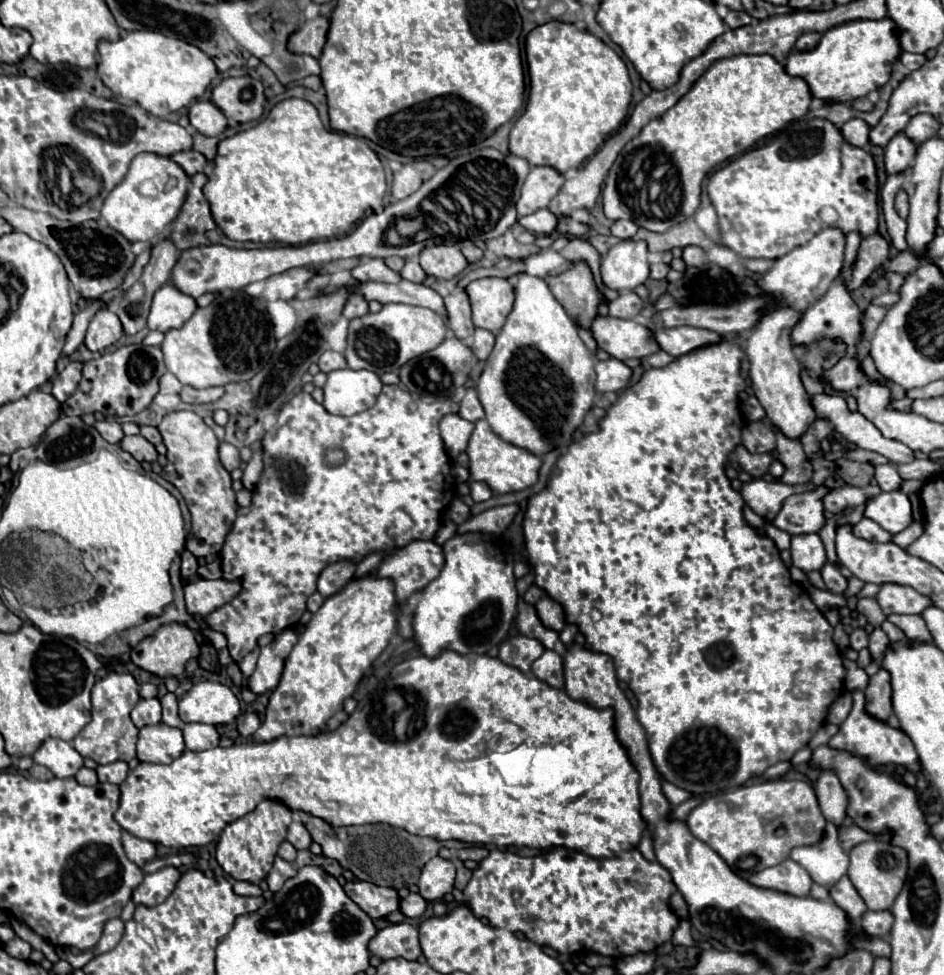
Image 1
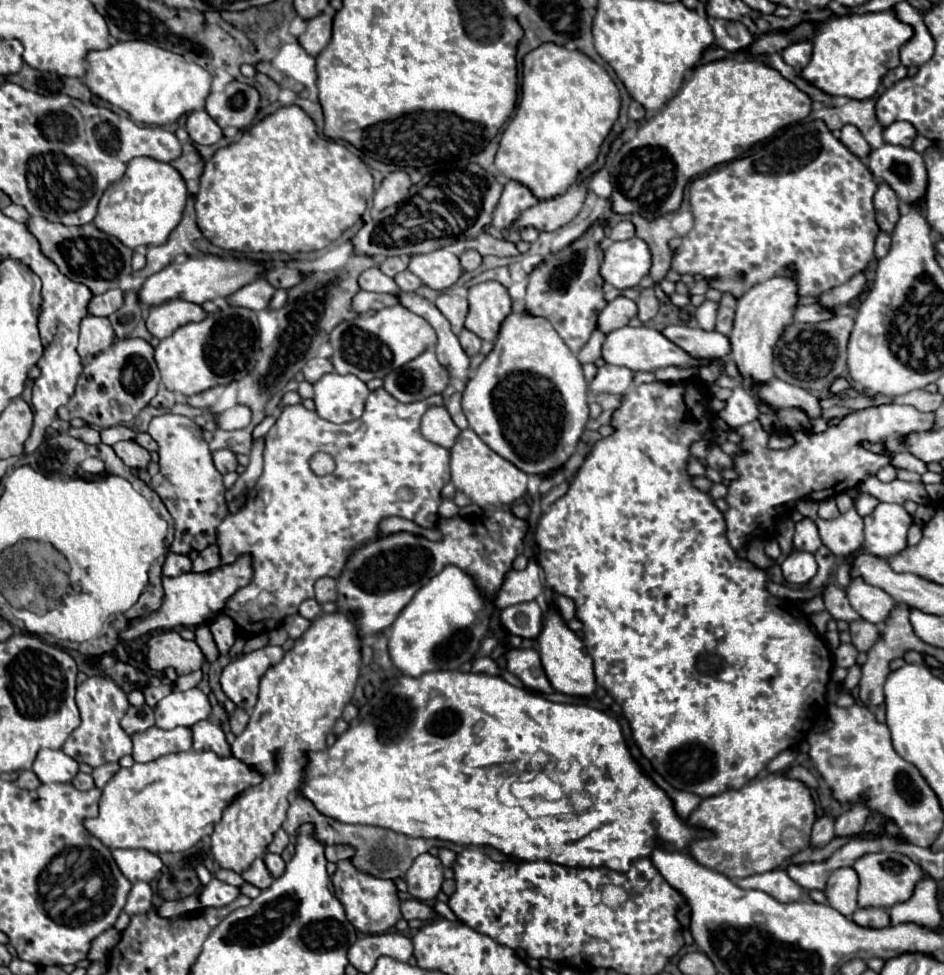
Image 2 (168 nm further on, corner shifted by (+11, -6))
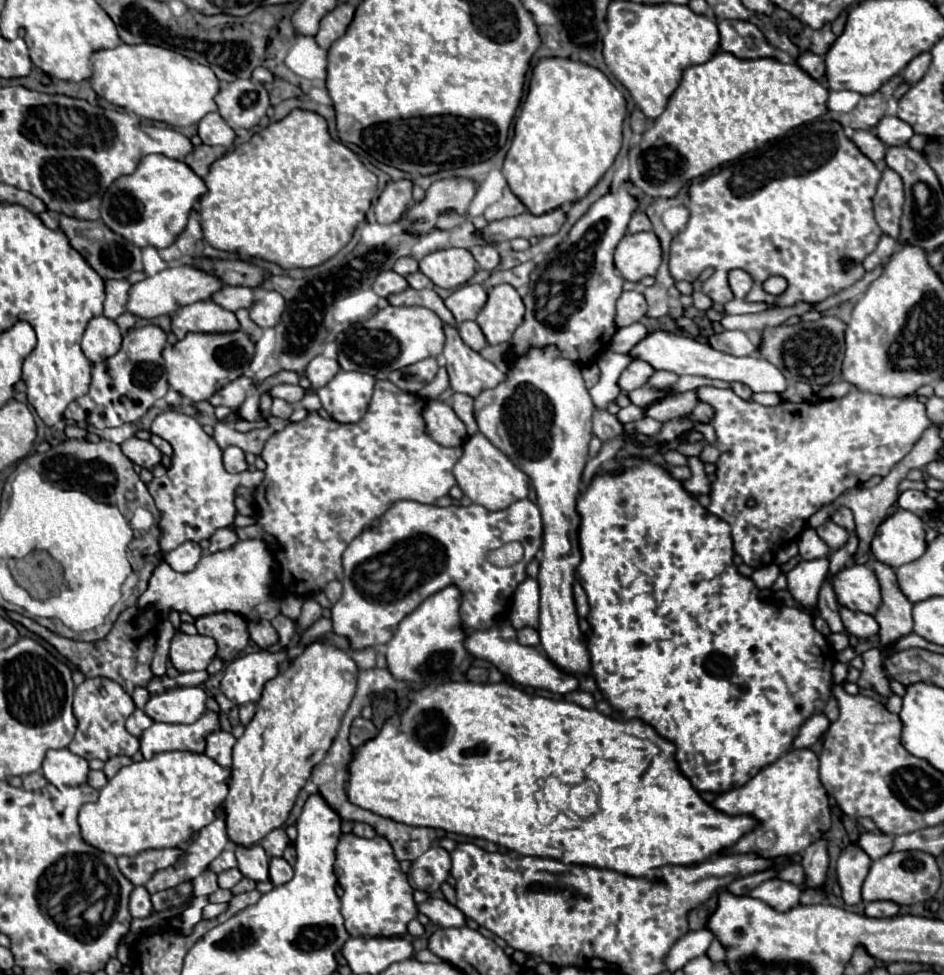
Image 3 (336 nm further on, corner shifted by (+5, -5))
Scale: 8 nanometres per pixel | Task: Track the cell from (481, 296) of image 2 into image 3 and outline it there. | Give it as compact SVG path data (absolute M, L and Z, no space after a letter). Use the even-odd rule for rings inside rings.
M501 284L489 290L489 300L477 316L477 324L483 330L489 344L509 342L515 328L523 322L525 306L517 290L509 284Z

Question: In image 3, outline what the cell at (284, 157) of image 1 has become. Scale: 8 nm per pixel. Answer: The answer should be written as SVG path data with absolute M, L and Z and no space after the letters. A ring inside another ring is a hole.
M293 110L283 120L273 122L265 130L253 134L249 142L237 146L235 150L227 152L223 158L215 160L211 170L209 170L209 174L207 174L207 178L205 178L205 186L207 186L207 194L199 202L199 216L201 216L203 236L213 248L225 250L225 252L237 252L239 256L261 258L261 260L267 260L267 262L273 262L273 264L281 266L283 270L291 270L291 268L313 268L313 266L319 266L325 260L333 258L351 240L357 224L365 220L365 214L367 214L367 210L371 206L371 198L373 198L375 188L377 188L377 176L363 166L363 162L355 156L355 152L351 152L345 144L335 142L331 138L331 134L327 130L327 122L325 122L323 116L319 116L315 112L307 112L307 110Z

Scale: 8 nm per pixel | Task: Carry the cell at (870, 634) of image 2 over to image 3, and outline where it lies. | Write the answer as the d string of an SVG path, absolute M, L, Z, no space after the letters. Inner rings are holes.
M873 648L873 650L863 652L861 656L863 656L863 670L861 670L861 676L857 680L857 686L865 688L865 690L875 690L879 696L889 698L893 692L889 686L889 676L883 668L881 650Z

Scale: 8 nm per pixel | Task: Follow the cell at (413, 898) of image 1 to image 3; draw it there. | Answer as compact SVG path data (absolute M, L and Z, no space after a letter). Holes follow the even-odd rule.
M429 898L419 906L419 912L423 912L433 924L441 928L463 928L467 924L465 914L445 898Z

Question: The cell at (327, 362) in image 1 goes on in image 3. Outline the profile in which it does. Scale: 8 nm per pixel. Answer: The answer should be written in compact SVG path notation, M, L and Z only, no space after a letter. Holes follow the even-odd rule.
M317 356L307 364L305 374L311 380L311 388L317 390L317 388L325 386L339 370L341 370L341 366L339 366L337 360L331 360L331 358L325 358L325 356Z

